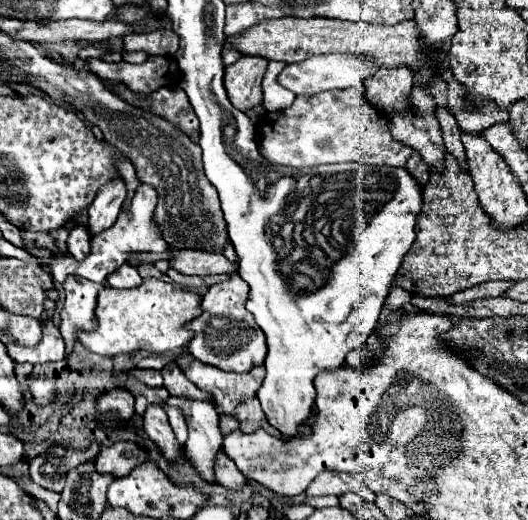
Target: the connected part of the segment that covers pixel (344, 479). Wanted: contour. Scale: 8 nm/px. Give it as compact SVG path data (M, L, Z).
M323 471L313 479L313 483L307 487L307 495L345 495L345 493L357 493L365 501L375 501L375 493L369 491L363 483L363 479L353 477L351 473L337 473L337 471Z

